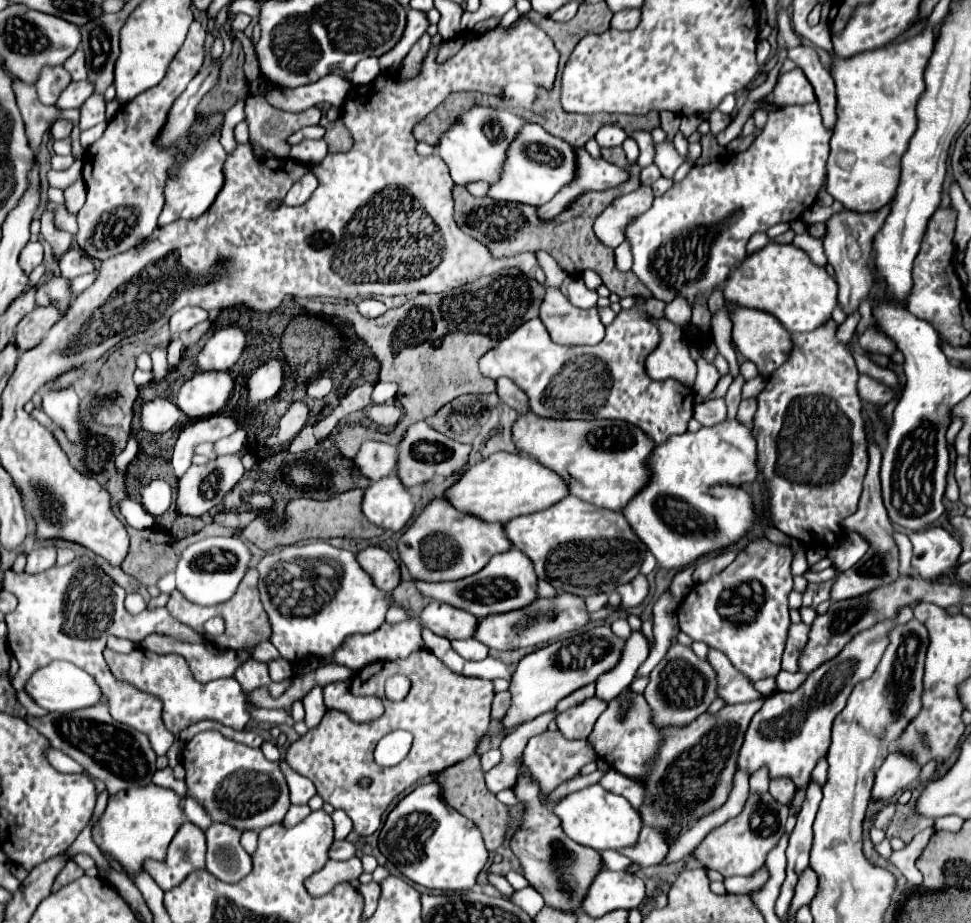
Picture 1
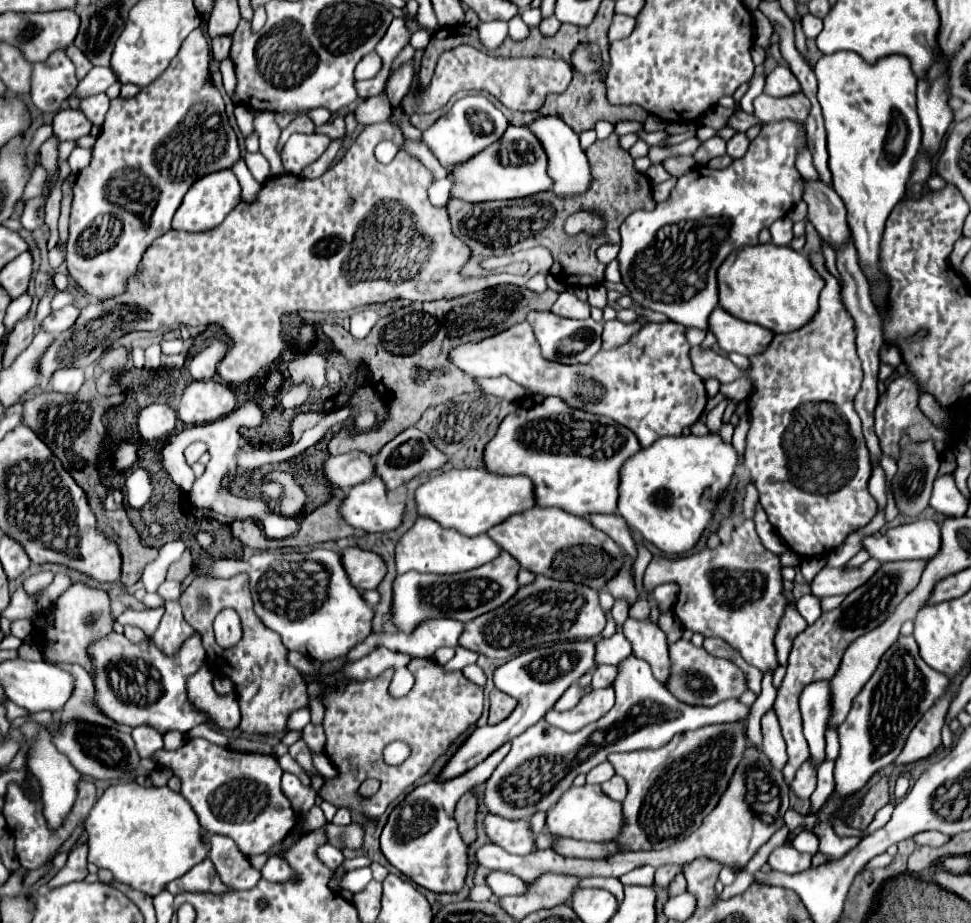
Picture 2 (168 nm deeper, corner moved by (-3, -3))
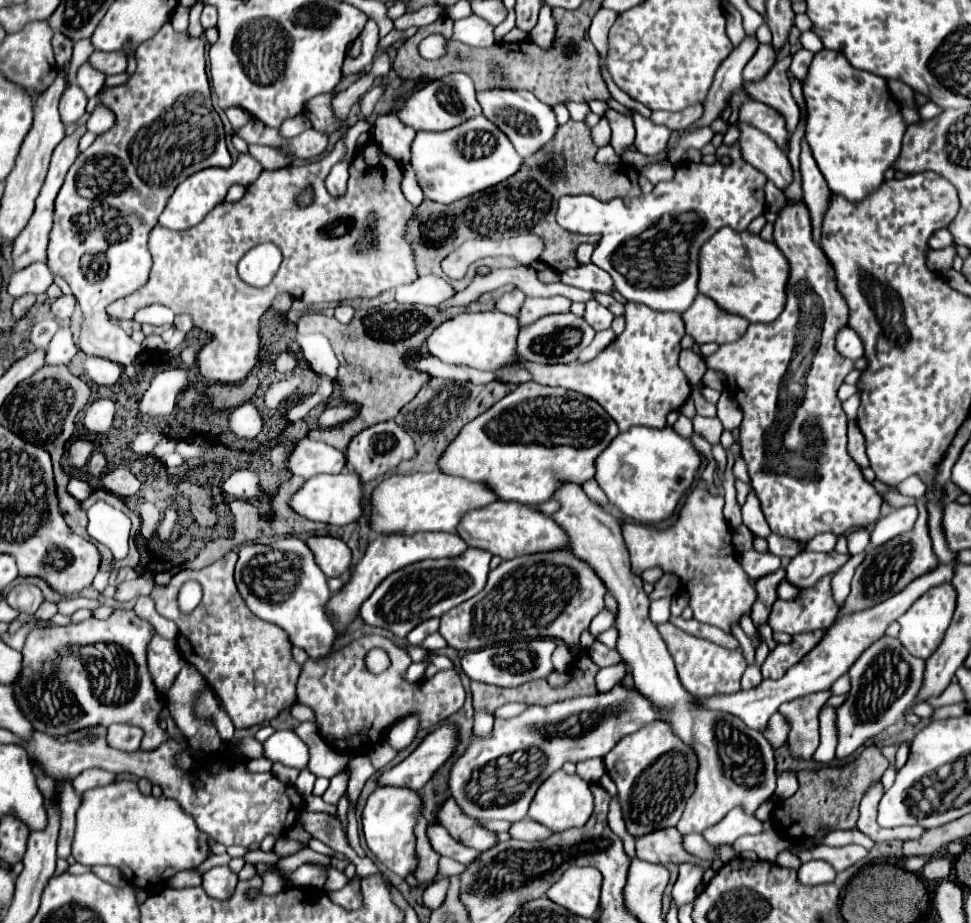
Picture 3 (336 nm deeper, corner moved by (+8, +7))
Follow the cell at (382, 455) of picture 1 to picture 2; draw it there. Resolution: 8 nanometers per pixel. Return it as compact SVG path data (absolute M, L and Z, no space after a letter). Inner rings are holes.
M347 452L341 456L329 456L323 464L323 476L335 488L347 492L355 484L369 480L375 472L373 456L363 452Z

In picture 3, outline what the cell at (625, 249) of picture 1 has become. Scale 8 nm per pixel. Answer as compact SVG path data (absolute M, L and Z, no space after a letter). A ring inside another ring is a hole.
M586 264L586 266L578 266L574 270L566 270L564 274L560 274L560 280L584 290L596 290L596 292L604 292L610 294L614 290L614 282L610 278L608 272L604 272L602 268L598 268L596 264Z

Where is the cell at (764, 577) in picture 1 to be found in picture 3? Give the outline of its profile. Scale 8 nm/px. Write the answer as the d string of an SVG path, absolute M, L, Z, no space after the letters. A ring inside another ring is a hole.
M694 488L680 510L680 518L672 528L658 530L636 522L622 526L626 546L632 560L632 572L642 574L648 568L662 568L666 574L680 578L686 588L694 618L704 624L718 626L732 634L732 626L740 624L742 616L752 614L756 602L754 582L744 572L738 552L732 544L732 528L722 516L722 496L712 496L704 488Z

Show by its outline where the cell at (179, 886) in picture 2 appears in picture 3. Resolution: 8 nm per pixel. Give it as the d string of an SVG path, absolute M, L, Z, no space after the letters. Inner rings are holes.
M216 866L202 874L202 888L208 896L226 900L234 894L234 888L238 884L238 876L228 866Z

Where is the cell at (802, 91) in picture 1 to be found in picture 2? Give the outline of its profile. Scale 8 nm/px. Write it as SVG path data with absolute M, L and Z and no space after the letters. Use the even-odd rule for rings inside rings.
M777 66L771 74L767 74L765 78L765 88L763 92L769 96L791 96L795 92L799 92L799 84L797 78L793 76L793 72L789 72L787 66Z

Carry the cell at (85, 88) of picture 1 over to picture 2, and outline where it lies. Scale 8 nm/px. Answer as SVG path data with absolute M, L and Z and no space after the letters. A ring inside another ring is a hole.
M93 66L89 70L89 74L79 82L77 90L73 92L73 96L79 96L79 98L87 98L91 94L99 94L99 92L105 92L111 84L117 82L117 74L111 70L111 68L97 68Z

